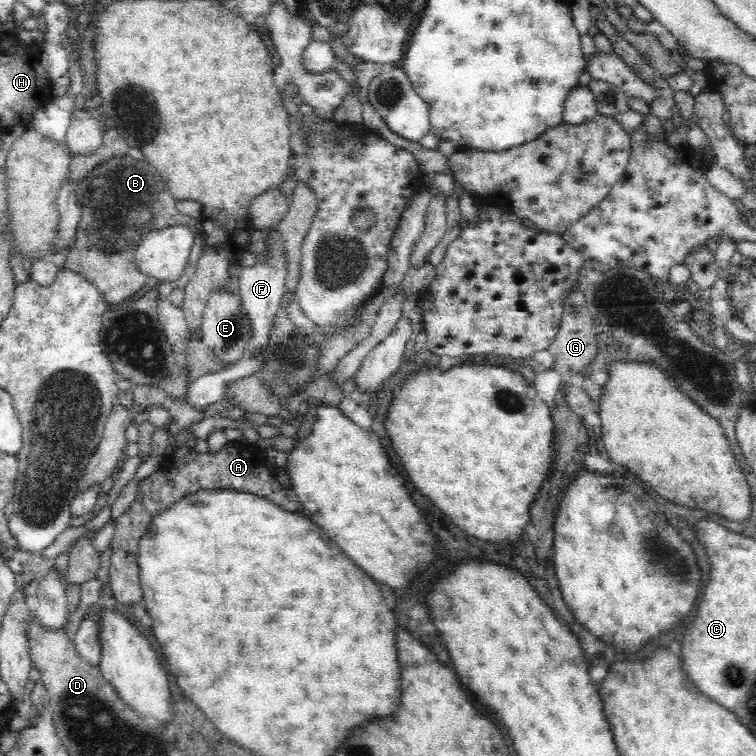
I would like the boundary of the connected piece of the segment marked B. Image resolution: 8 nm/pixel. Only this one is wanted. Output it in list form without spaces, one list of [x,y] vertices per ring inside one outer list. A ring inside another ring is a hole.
[[[129,154],[105,159],[79,182],[77,201],[80,205],[80,218],[78,218],[74,246],[70,249],[64,268],[77,273],[96,286],[107,305],[119,305],[144,288],[147,276],[139,272],[134,260],[144,234],[172,226],[186,226],[202,232],[202,218],[190,219],[180,213],[177,209],[177,200],[166,188],[166,183],[162,182],[162,177],[154,167],[132,158]]]

